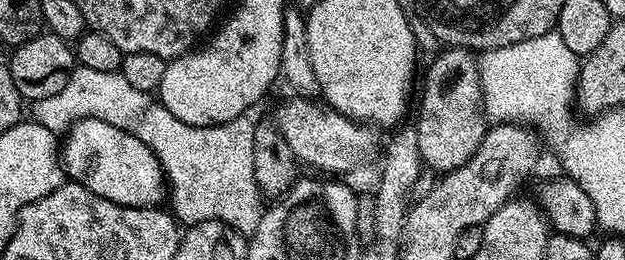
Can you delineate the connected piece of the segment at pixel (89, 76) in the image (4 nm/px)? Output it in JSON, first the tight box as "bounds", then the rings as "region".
{"bounds":[29,66,265,236],"region":[[[79,66],[69,76],[69,84],[65,84],[65,88],[61,88],[61,92],[57,92],[54,96],[45,96],[44,98],[34,99],[29,106],[29,114],[34,121],[44,125],[56,136],[62,135],[64,132],[71,129],[71,126],[75,122],[80,122],[86,118],[92,118],[93,120],[105,120],[105,124],[113,124],[113,128],[121,128],[125,132],[129,132],[133,136],[137,136],[137,140],[141,140],[141,144],[145,144],[149,149],[155,153],[157,160],[161,168],[163,169],[163,177],[167,179],[167,189],[169,191],[169,210],[172,215],[184,227],[196,226],[201,224],[205,220],[217,220],[218,222],[224,222],[227,226],[232,226],[233,229],[239,231],[244,236],[250,236],[255,233],[257,224],[263,218],[263,211],[265,209],[265,199],[259,192],[259,185],[257,184],[257,176],[253,176],[253,132],[255,131],[256,123],[250,122],[250,117],[244,116],[241,118],[234,118],[229,120],[223,126],[190,126],[185,124],[185,120],[177,120],[177,116],[173,116],[173,112],[169,112],[169,108],[165,108],[158,97],[152,96],[145,91],[138,91],[127,80],[125,76],[120,72],[97,72],[94,68],[85,68]]]}

